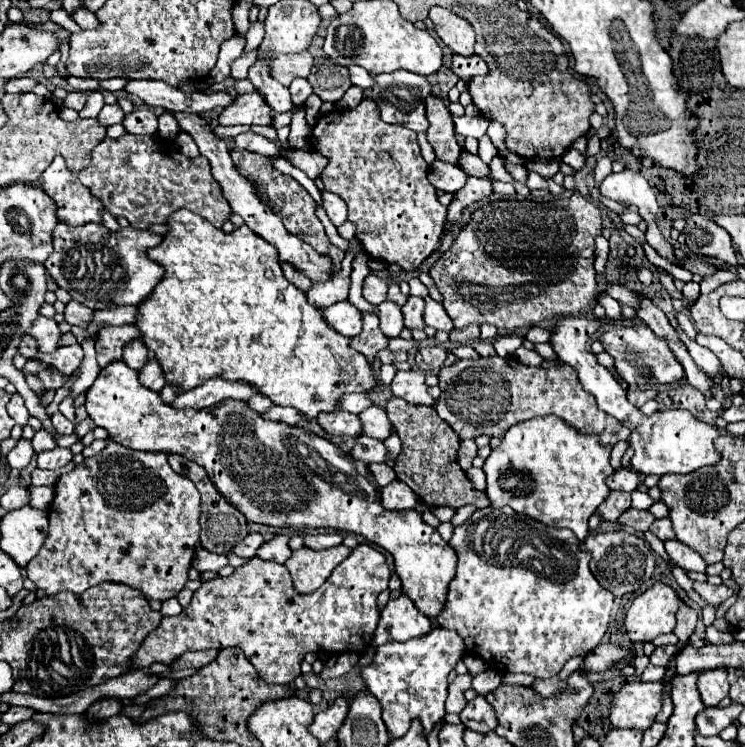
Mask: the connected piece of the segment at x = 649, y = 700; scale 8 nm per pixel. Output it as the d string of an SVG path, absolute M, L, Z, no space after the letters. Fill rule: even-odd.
M632 681L612 695L608 721L614 729L646 731L660 711L662 683Z

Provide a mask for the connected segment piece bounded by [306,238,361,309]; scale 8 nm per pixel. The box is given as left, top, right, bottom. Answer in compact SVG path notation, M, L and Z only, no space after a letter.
M356 238L350 240L351 250L349 250L342 261L342 269L338 273L334 273L334 279L326 281L326 283L314 283L312 289L306 293L308 303L322 309L322 307L330 307L338 301L346 301L348 299L348 287L350 287L350 271L352 271L352 260L356 250L361 248Z

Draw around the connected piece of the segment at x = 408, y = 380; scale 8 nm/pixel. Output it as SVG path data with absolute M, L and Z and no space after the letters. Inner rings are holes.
M416 369L396 371L390 389L394 397L400 397L412 405L434 405L436 403L428 393L428 385L424 383L424 373Z

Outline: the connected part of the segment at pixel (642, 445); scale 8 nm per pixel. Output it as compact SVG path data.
M588 317L560 319L556 323L556 329L552 333L550 343L552 343L558 359L578 371L580 383L584 385L584 389L588 393L592 393L596 397L598 407L604 413L616 417L626 427L630 427L630 431L632 431L630 445L634 449L634 457L630 461L632 469L638 473L644 473L644 475L662 477L666 473L690 473L698 467L718 463L720 455L714 449L712 441L720 435L720 431L714 425L698 421L696 417L692 417L690 411L684 411L684 409L658 411L652 417L646 417L638 407L628 403L626 391L620 387L616 377L596 361L594 353L586 351L586 341L588 341L590 333L594 333L598 327L600 327L600 321L596 321L592 317L590 319Z

